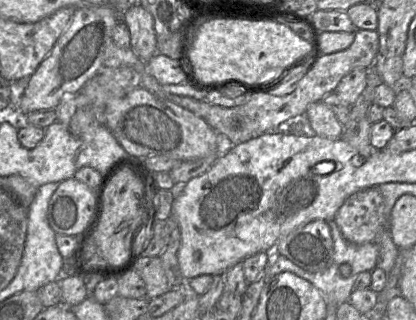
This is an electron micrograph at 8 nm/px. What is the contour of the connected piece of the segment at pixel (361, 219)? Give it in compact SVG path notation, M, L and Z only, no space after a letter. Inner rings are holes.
M370 187L352 194L333 220L347 241L357 245L375 242L386 226L386 205L380 191Z

